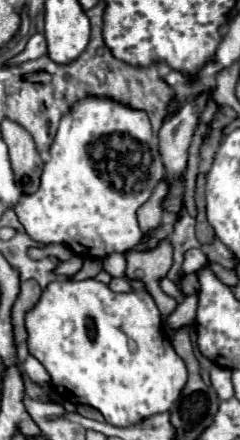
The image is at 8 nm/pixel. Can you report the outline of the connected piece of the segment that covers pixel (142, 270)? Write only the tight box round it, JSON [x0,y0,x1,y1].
[126,239,178,319]

